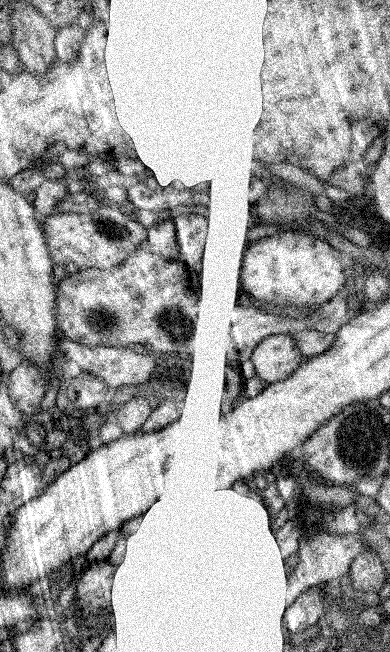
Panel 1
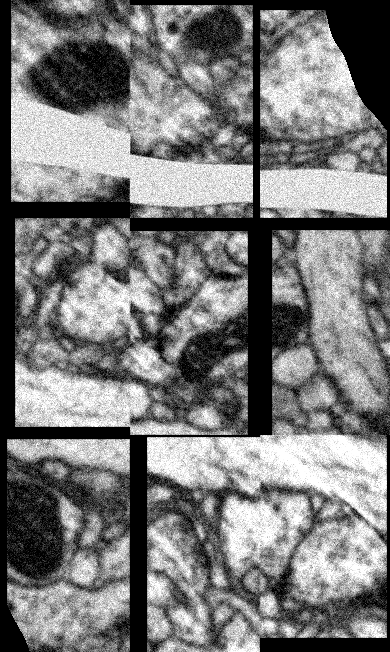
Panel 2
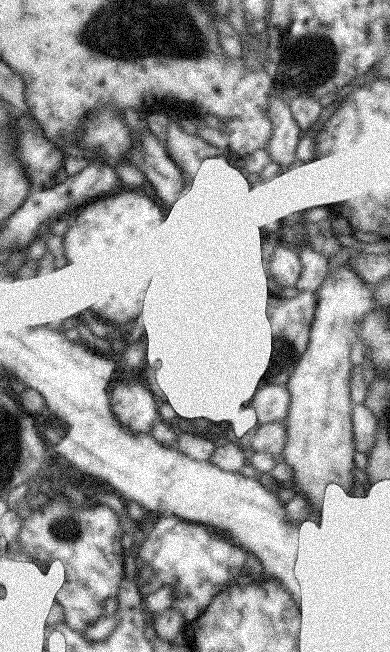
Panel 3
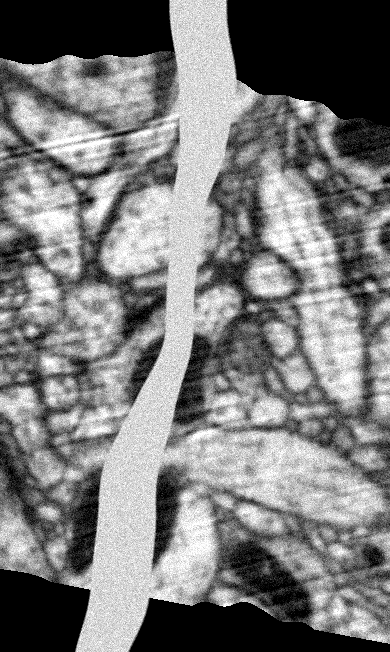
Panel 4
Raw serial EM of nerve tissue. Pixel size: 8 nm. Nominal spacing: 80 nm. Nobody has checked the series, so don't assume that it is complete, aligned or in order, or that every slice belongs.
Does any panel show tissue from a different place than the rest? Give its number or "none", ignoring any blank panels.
none

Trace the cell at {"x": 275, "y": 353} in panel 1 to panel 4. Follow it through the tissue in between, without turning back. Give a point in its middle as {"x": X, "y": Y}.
{"x": 266, "y": 278}

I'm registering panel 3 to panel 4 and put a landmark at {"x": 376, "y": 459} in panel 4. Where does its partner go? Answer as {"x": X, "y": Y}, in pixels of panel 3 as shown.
{"x": 288, "y": 531}

